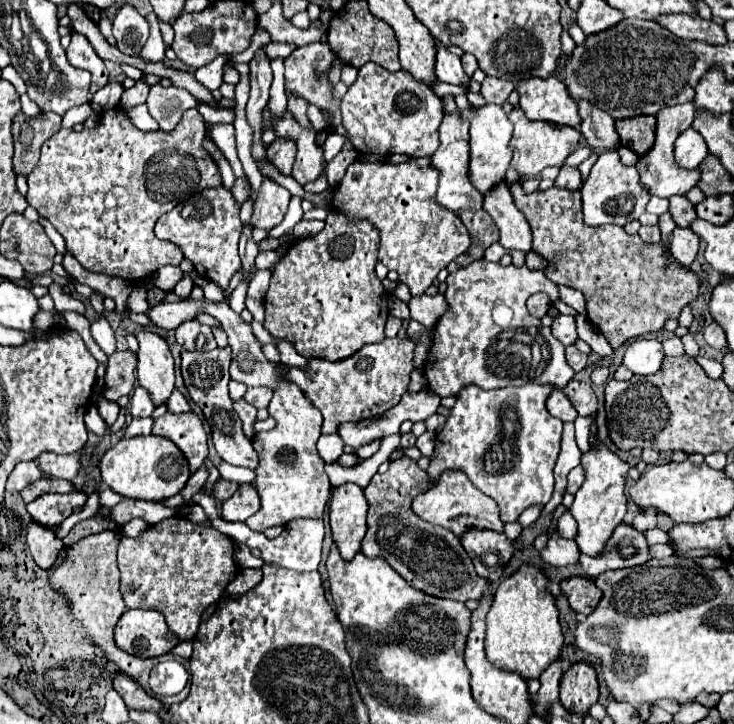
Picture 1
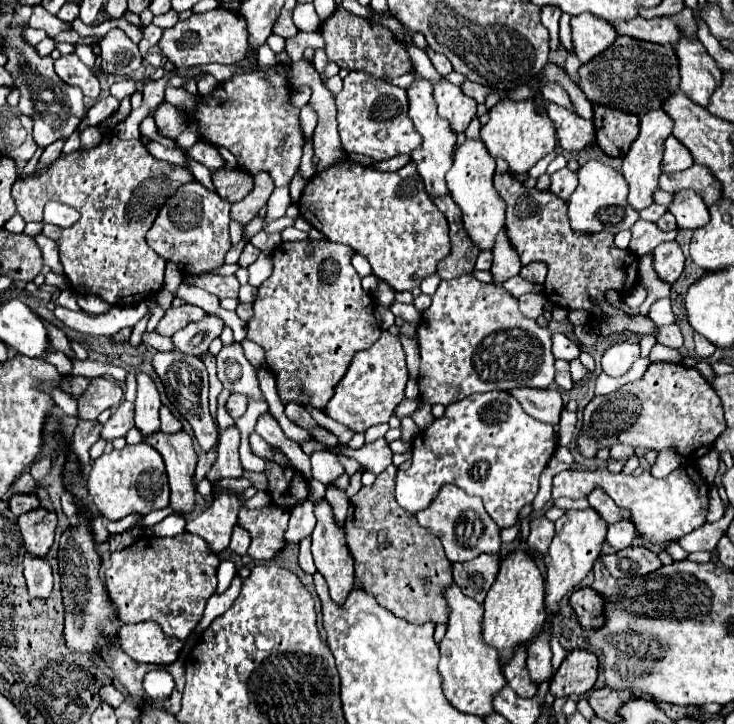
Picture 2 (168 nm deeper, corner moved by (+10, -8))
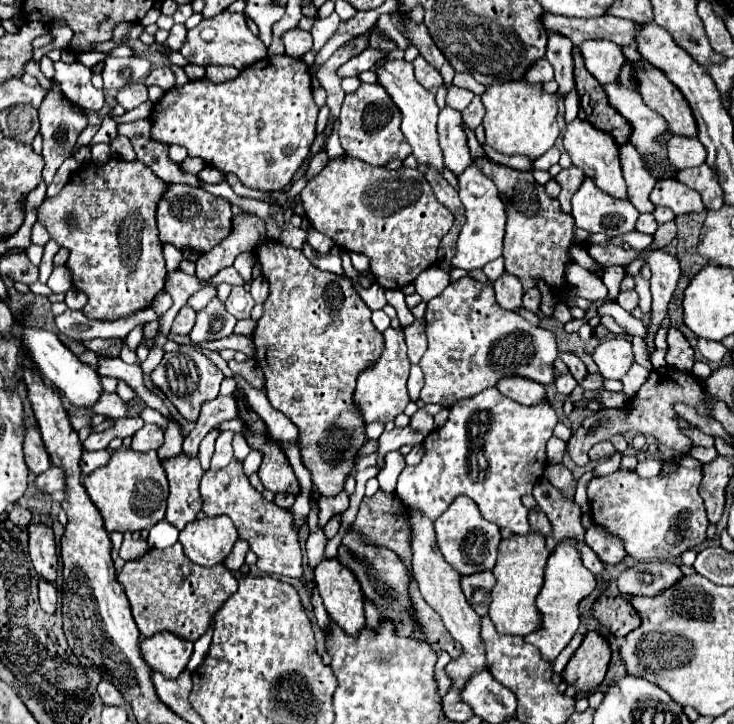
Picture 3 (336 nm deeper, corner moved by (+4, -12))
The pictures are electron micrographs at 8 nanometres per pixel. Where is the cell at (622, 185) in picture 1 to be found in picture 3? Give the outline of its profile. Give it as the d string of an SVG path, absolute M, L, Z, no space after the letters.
M585 178L573 200L575 226L591 234L603 232L607 236L621 236L635 230L639 218L637 208L627 200L615 200L601 192L591 178Z

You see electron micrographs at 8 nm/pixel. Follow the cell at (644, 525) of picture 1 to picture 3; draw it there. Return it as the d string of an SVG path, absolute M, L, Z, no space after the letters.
M591 526L589 532L585 534L585 540L603 564L615 566L625 558L623 544L619 544L619 540L615 540L615 536L607 536L607 532L603 532L603 528Z

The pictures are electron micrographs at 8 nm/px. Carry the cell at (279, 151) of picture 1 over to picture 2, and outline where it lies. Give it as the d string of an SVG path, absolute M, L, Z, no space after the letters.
M259 172L257 176L253 176L253 190L237 204L231 206L231 218L239 220L241 224L247 224L269 200L271 192L275 190L273 178L269 176L269 172Z

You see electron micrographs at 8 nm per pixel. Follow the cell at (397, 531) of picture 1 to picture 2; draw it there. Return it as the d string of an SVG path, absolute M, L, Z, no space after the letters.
M389 466L381 472L373 486L363 486L353 498L349 506L349 514L345 520L347 528L347 546L355 558L355 580L363 586L365 592L373 594L379 604L385 604L395 616L401 616L409 622L447 622L449 604L445 600L445 590L453 584L453 568L447 560L441 542L431 532L425 532L415 520L413 514L405 512L395 500L395 478L397 468Z

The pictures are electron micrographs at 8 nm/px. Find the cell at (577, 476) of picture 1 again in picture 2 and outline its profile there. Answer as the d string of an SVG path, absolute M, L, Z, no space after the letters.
M679 466L667 478L655 478L651 472L639 476L613 474L609 470L581 472L581 470L563 470L555 476L553 498L585 498L595 486L601 486L617 506L631 510L633 524L641 536L653 544L667 544L669 540L679 540L695 528L703 526L709 512L709 484L697 474L695 466Z

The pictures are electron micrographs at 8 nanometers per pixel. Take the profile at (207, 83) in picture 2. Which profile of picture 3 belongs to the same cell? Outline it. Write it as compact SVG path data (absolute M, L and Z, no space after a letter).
M205 66L205 78L209 78L215 84L233 80L237 76L239 76L239 70L233 66Z

